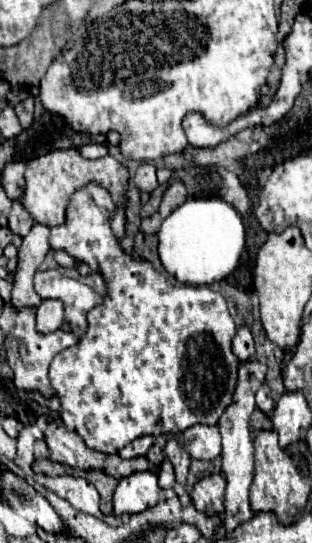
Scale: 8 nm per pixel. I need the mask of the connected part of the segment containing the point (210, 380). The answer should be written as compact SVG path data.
M89 184L85 186L83 190L75 192L71 196L71 204L67 208L67 220L63 226L57 226L57 228L51 228L51 236L49 236L49 244L51 248L61 248L65 250L69 256L85 262L91 266L93 272L101 274L103 280L105 280L105 286L107 286L107 294L103 298L103 302L99 306L95 306L89 314L87 314L87 322L89 322L89 328L85 332L85 336L71 348L67 348L65 352L59 352L55 358L53 358L53 364L49 368L49 380L51 380L51 386L55 388L55 394L57 398L61 400L61 420L65 422L65 426L71 430L71 432L77 432L83 442L97 450L97 452L103 452L103 454L117 454L125 444L141 438L141 436L159 436L159 434L181 434L185 432L187 428L191 426L197 426L197 424L207 424L207 426L215 426L221 418L221 414L225 412L225 408L233 402L233 392L235 392L235 380L237 380L237 368L239 368L239 360L237 356L233 354L231 350L231 340L237 332L235 328L235 322L227 310L227 300L219 294L219 292L213 292L209 290L207 286L191 286L191 284L185 284L185 286L175 286L167 276L159 274L155 270L155 266L151 262L139 262L135 260L133 256L129 256L117 242L117 238L113 236L109 224L111 224L111 216L115 212L115 204L109 196L109 192L105 192L105 188L101 186L95 186L95 184Z

